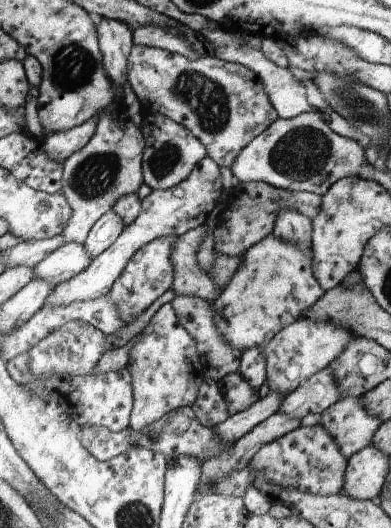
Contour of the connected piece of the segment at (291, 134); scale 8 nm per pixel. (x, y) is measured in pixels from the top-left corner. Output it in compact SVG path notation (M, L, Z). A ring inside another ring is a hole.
M313 110L300 114L292 119L282 119L279 117L261 135L257 135L246 148L243 148L238 158L230 166L235 181L240 183L263 181L291 191L307 191L323 196L337 180L347 176L359 177L361 168L369 162L365 157L365 151L351 138L345 138L333 131L328 126L328 121L323 112Z

